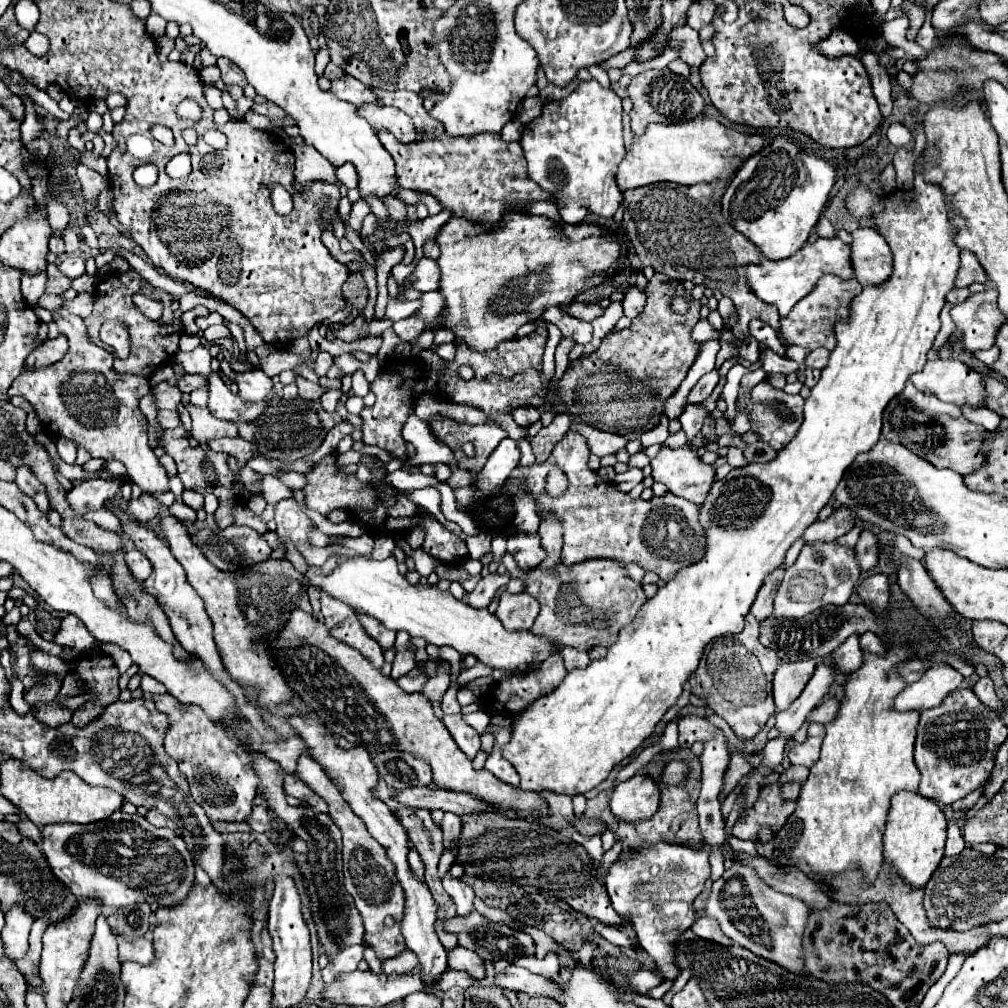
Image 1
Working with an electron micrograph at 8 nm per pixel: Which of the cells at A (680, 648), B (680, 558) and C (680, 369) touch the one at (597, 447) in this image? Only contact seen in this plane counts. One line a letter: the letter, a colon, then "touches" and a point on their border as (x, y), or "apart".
A: apart
B: touches (583, 436)
C: touches (597, 428)

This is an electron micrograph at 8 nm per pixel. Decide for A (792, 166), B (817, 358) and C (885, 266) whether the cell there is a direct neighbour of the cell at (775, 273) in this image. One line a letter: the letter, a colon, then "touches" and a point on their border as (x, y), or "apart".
A: touches (783, 258)
B: apart
C: touches (851, 261)

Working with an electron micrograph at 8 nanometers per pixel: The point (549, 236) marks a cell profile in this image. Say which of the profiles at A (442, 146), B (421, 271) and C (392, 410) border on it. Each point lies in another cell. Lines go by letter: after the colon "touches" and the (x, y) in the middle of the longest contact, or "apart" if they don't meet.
A: touches (480, 222)
B: touches (440, 274)
C: touches (490, 348)

